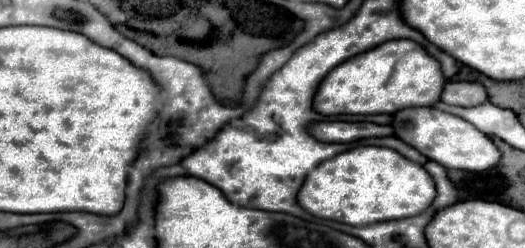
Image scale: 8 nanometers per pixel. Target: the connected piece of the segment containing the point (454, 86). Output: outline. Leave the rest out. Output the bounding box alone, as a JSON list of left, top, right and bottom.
[442,82,488,108]

